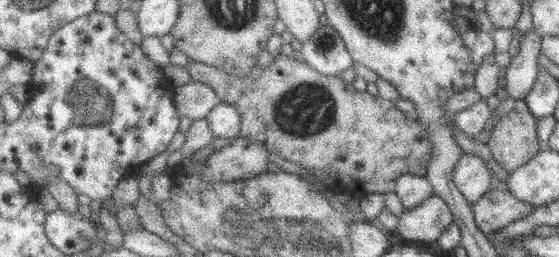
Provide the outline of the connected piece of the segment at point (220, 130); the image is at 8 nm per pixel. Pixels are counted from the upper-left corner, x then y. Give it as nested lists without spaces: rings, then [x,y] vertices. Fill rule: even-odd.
[[[222,101],[209,114],[209,125],[217,137],[237,139],[243,129],[243,115],[238,106]]]

